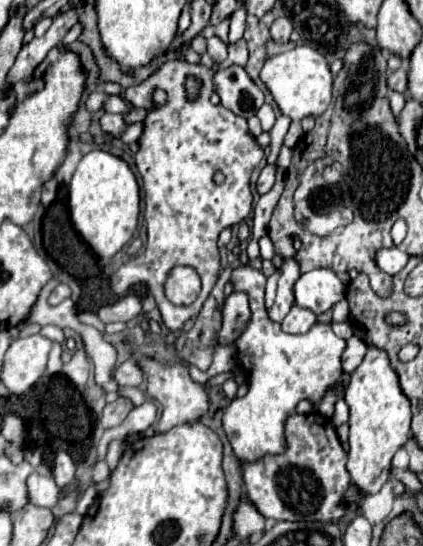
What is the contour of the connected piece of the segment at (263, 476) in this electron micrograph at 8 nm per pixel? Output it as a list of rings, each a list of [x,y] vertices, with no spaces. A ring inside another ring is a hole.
[[[318,412],[292,414],[286,420],[284,436],[286,436],[286,450],[282,454],[266,454],[256,462],[240,462],[244,490],[246,490],[250,504],[254,504],[256,510],[264,518],[272,518],[272,520],[288,520],[288,522],[340,520],[346,514],[344,508],[340,506],[340,500],[342,500],[344,492],[348,490],[350,476],[346,470],[346,452],[342,450],[334,424],[330,422],[330,418],[326,418]]]

